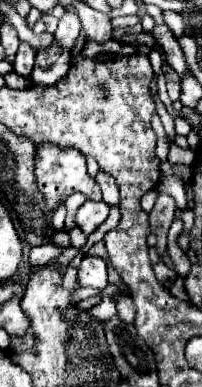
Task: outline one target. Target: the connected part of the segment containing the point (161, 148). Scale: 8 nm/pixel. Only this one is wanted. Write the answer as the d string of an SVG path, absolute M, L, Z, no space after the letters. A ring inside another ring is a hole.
M157 114L153 116L153 130L155 130L155 134L157 134L155 154L157 154L157 158L159 158L161 162L165 162L165 160L167 160L167 154L169 154L169 138L167 138L167 134L165 134L165 130L163 130L163 124L161 124L161 120L159 120Z

